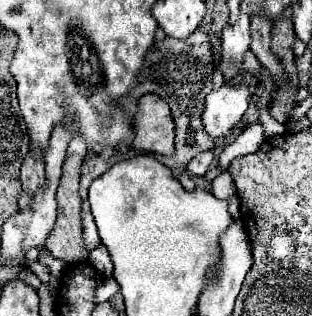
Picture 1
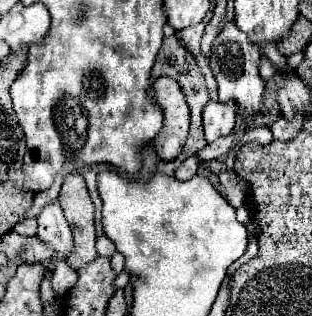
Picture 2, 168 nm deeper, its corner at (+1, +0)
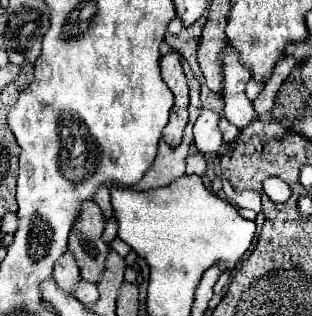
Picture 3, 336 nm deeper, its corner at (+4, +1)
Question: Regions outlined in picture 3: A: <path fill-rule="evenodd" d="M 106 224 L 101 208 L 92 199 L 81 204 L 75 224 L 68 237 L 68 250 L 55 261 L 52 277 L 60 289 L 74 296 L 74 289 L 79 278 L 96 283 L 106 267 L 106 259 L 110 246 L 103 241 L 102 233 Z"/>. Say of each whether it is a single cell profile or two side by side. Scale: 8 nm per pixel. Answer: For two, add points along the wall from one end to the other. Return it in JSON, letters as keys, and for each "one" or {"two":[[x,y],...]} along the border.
{"A":{"two":[[68,250],[73,255],[80,277]]}}

